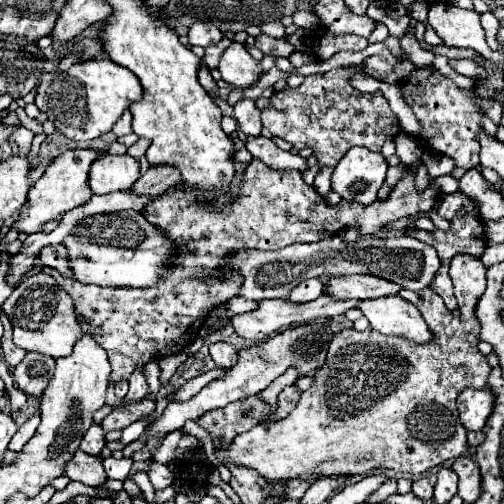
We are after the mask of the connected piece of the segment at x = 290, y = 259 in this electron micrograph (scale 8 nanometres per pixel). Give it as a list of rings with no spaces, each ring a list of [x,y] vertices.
[[[332,234],[312,244],[294,244],[278,252],[264,250],[238,250],[230,254],[230,260],[222,264],[216,272],[226,278],[238,274],[244,278],[238,296],[246,300],[266,300],[266,298],[286,298],[294,286],[314,276],[346,276],[346,274],[374,274],[390,282],[400,284],[406,290],[422,290],[432,284],[432,278],[440,270],[440,258],[436,250],[412,236],[400,234],[390,238],[362,236],[358,242],[346,242]]]

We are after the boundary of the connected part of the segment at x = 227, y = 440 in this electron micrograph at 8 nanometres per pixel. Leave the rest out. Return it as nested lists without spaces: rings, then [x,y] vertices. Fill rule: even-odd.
[[[248,396],[246,400],[232,402],[226,408],[210,410],[202,414],[196,422],[210,434],[214,450],[228,450],[236,434],[242,434],[256,424],[264,422],[268,416],[276,414],[276,410],[260,400],[258,396]]]

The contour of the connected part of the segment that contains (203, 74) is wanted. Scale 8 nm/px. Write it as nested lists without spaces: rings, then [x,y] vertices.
[[[201,62],[199,67],[198,80],[209,94],[211,94],[217,86],[216,81],[212,78],[209,69],[203,62]]]

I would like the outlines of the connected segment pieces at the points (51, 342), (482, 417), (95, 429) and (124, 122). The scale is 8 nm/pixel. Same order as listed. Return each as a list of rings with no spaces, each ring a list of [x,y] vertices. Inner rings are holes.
[[[38,272],[34,276],[24,278],[20,286],[14,288],[14,292],[2,308],[14,326],[14,344],[22,350],[32,350],[52,358],[60,358],[68,356],[72,352],[76,338],[80,338],[74,302],[48,274]]]
[[[468,388],[458,396],[458,412],[466,430],[482,430],[494,410],[492,388]]]
[[[92,424],[80,442],[80,450],[84,450],[86,454],[92,454],[92,456],[98,456],[104,446],[106,446],[106,440],[104,440],[102,426]]]
[[[126,110],[126,112],[122,114],[122,118],[116,122],[116,126],[112,128],[112,132],[114,132],[116,136],[126,136],[126,134],[132,132],[132,116],[130,116],[128,110]]]

